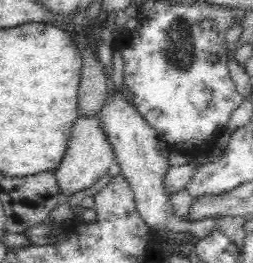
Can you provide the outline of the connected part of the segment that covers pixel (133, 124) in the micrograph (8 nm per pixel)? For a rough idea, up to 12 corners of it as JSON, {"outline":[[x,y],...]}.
{"outline":[[111,85],[101,109],[116,162],[151,230],[203,238],[219,217],[175,214],[157,131]]}

